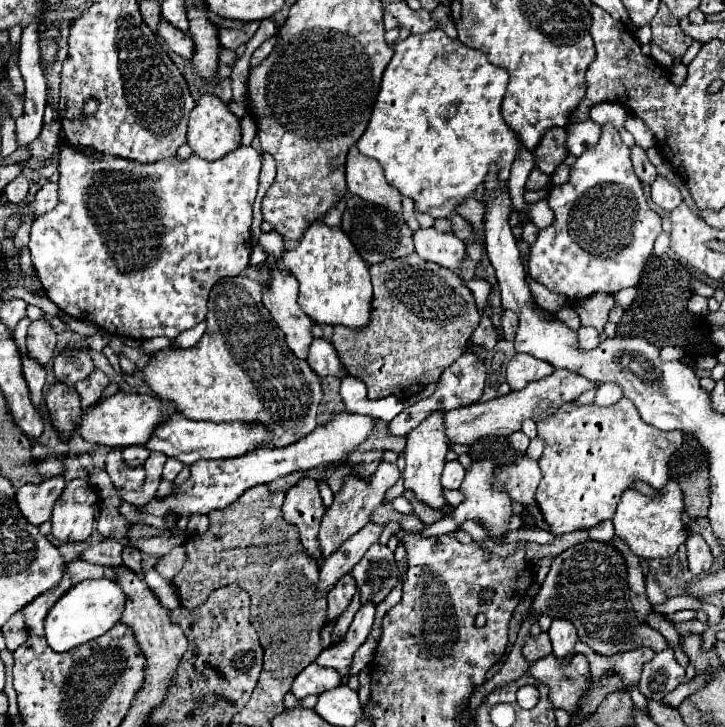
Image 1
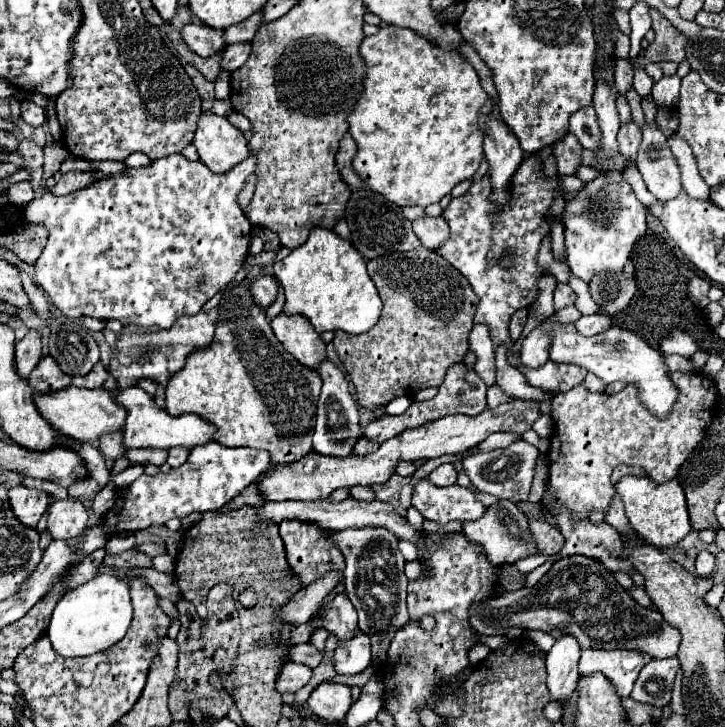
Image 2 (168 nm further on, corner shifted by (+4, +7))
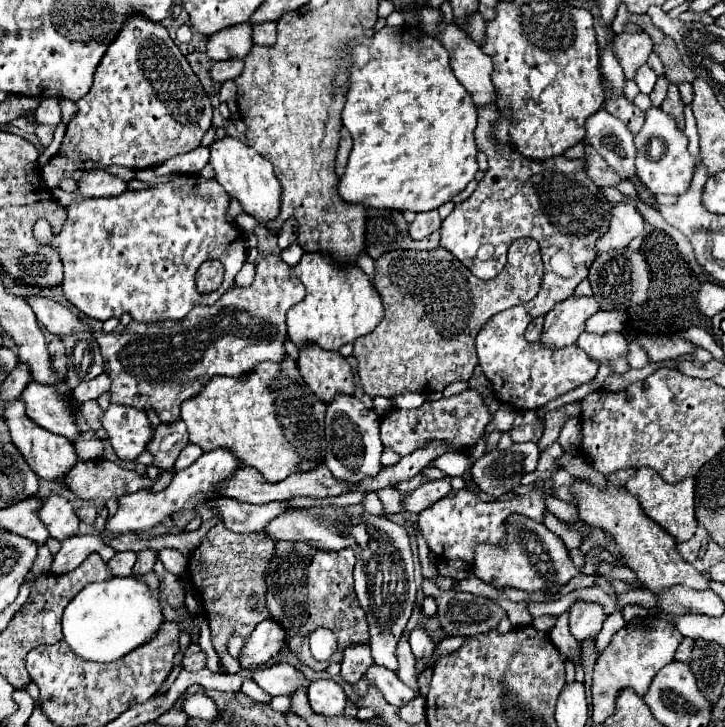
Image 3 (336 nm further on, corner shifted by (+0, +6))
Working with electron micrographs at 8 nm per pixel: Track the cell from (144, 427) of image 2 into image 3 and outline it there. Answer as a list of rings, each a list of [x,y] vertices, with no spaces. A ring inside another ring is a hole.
[[[109,405],[109,409],[103,413],[103,419],[99,421],[107,431],[111,447],[123,461],[133,461],[153,439],[151,423],[145,411],[139,409],[125,405]]]

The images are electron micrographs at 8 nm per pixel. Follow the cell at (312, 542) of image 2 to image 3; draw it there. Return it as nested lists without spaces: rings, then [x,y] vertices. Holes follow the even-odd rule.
[[[277,541],[275,553],[265,571],[267,583],[267,609],[271,619],[275,619],[285,629],[287,647],[295,653],[295,657],[311,667],[313,671],[323,671],[329,663],[319,663],[313,659],[309,647],[301,647],[297,643],[289,643],[293,637],[309,637],[315,629],[327,627],[339,639],[339,651],[333,659],[337,663],[343,661],[343,647],[347,643],[367,643],[369,645],[369,627],[365,611],[359,607],[353,591],[353,567],[355,553],[351,549],[341,551],[319,551],[307,547],[307,543],[299,541]]]

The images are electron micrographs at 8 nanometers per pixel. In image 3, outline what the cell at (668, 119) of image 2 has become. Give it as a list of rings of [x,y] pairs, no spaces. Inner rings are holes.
[[[671,85],[669,87],[669,93],[661,105],[661,109],[665,113],[669,113],[679,127],[685,127],[685,115],[683,115],[683,101],[681,101],[681,95],[679,95],[678,85]]]

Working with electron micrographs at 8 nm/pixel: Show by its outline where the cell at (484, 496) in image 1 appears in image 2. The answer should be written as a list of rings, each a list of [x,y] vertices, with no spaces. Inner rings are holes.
[[[499,500],[497,504],[487,506],[487,514],[483,514],[483,518],[477,518],[475,522],[461,522],[461,524],[463,524],[465,536],[471,542],[481,544],[485,556],[497,566],[511,564],[529,554],[537,554],[537,548],[535,548],[531,532],[529,532],[529,522],[517,510],[515,502],[511,502],[511,500]]]

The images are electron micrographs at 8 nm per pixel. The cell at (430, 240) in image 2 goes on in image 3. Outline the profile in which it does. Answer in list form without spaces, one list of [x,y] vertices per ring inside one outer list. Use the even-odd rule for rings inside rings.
[[[437,211],[417,213],[417,219],[413,223],[409,223],[409,235],[411,235],[411,239],[421,241],[427,235],[431,235],[433,231],[437,231],[439,227],[441,227],[441,223],[439,223],[439,213]]]

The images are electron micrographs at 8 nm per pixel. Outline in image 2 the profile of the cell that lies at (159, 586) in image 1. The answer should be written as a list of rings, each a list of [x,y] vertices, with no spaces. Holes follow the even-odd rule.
[[[165,554],[165,556],[155,556],[155,558],[153,558],[153,568],[159,570],[159,572],[169,572],[169,570],[173,570],[173,564],[175,564],[175,560],[173,560],[169,554]]]

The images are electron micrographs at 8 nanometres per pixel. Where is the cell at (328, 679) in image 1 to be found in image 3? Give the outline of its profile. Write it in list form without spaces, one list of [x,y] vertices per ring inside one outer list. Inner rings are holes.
[[[273,663],[271,667],[259,667],[259,671],[257,673],[253,673],[253,681],[263,689],[263,691],[267,691],[269,695],[291,695],[291,693],[295,693],[299,687],[309,687],[309,681],[295,669],[295,667],[291,667],[291,665],[287,665],[287,663]]]

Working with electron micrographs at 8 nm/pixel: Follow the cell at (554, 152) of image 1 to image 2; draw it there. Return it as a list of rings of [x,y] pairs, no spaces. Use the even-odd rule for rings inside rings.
[[[565,134],[559,142],[553,144],[553,156],[557,162],[559,174],[575,174],[581,160],[581,146],[573,134]]]

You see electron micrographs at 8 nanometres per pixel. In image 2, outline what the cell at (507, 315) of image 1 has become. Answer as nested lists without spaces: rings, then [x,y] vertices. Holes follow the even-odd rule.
[[[517,310],[513,316],[511,316],[511,322],[509,322],[509,336],[513,340],[517,340],[521,336],[521,330],[525,326],[525,320],[527,320],[527,310]]]

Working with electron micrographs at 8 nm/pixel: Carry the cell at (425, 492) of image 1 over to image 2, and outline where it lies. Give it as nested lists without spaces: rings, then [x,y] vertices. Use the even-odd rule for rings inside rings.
[[[427,476],[413,484],[411,502],[423,514],[423,518],[441,524],[451,520],[477,520],[485,512],[485,506],[473,498],[471,490],[431,486]]]

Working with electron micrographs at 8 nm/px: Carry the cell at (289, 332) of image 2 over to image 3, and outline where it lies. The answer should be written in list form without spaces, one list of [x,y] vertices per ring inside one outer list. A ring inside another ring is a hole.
[[[315,345],[299,349],[299,371],[317,399],[331,403],[339,393],[353,395],[353,371],[337,351],[323,351]]]

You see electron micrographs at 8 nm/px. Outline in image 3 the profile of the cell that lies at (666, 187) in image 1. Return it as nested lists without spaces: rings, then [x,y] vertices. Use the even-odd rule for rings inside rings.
[[[649,107],[645,111],[645,125],[635,135],[635,147],[637,147],[637,175],[639,179],[655,193],[665,195],[683,195],[689,189],[693,171],[695,171],[695,159],[687,151],[687,137],[677,127],[673,117],[663,113],[659,107]]]

